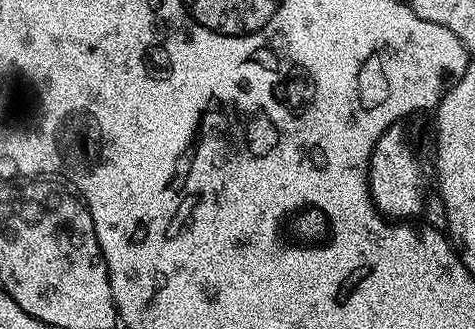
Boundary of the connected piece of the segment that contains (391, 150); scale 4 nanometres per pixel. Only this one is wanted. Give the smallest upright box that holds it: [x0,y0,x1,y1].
[368,124,426,221]

